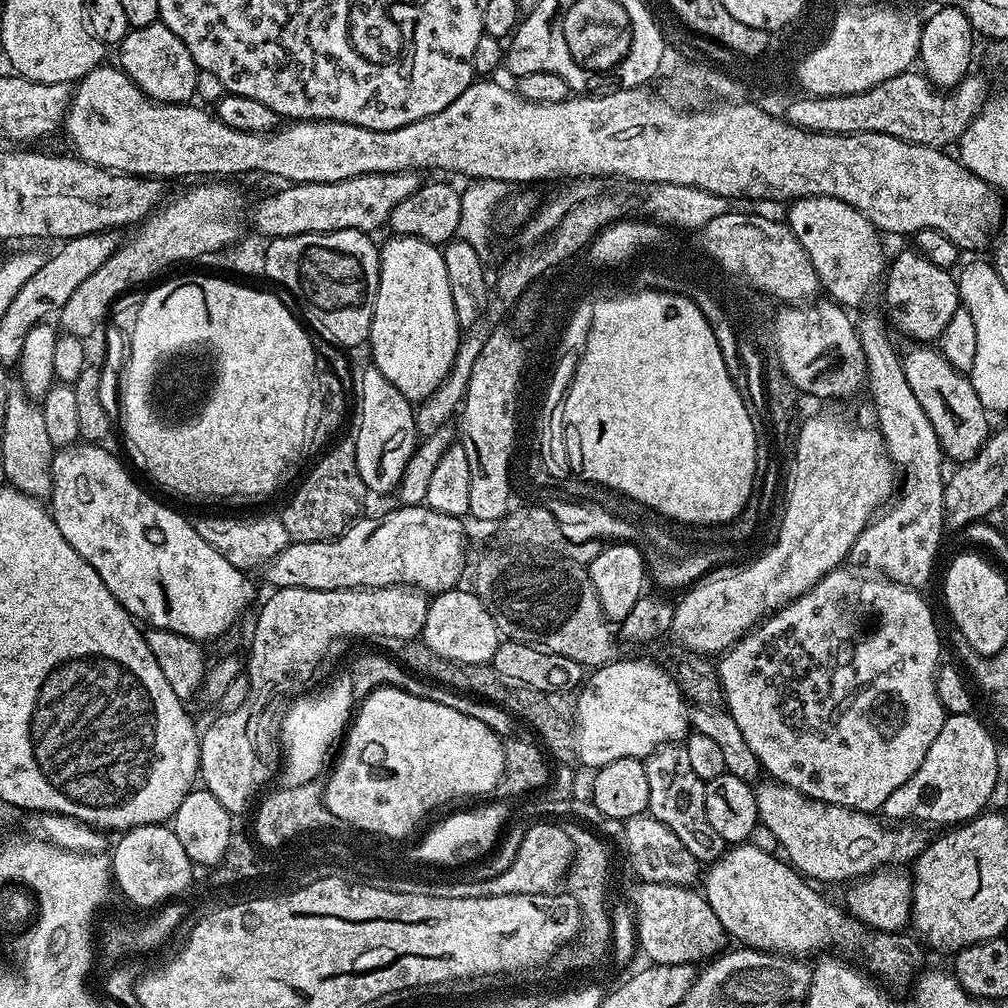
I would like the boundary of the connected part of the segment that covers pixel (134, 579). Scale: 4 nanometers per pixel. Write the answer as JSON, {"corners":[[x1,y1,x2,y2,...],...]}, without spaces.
{"corners":[[77,442,71,444,69,448,59,449,53,455,50,511,58,530,62,530,62,538,66,538,66,542,70,542,70,546,74,546,74,550,78,550,78,554,82,554,82,558,86,558,86,562,90,562,90,566,94,566,94,570,98,570,98,574,102,578,102,582,106,582,110,594,114,594,114,598,118,598,120,605,132,617,139,618,141,621,149,620,147,623,151,627,170,630,174,634,182,634,186,638,201,642,207,642,207,640,214,639,215,636,222,635,223,632,230,631,235,626,236,619,247,610,248,603,252,600,252,584,244,577,247,575,230,562,226,562,226,558,222,558,222,554,218,554,218,550,214,550,214,546,210,546,210,542,206,542,202,538,202,534,198,534,196,525,191,519,188,521,182,513,175,512,174,509,167,508,164,504,159,504,152,496,147,496,132,481,131,474,124,469,125,461,123,459,120,461,118,457,116,452,108,452,96,442]]}

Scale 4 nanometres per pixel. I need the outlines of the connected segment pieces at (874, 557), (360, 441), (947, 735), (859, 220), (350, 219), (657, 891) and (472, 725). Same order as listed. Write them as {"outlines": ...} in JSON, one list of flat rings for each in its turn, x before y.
{"outlines":[[[868,312,864,317,859,317,858,331,862,342,862,352,868,366,866,392,872,395,872,404,876,407,877,422,875,423,878,425,880,437,884,440,884,447,887,448,893,465,902,473,902,479,898,484,898,495,891,501,890,507,881,511,872,523,867,524,854,542,851,559,853,561,864,560,865,566,868,567,865,569,892,580,896,584,904,584,907,588,920,590,932,576,936,555,940,552,940,539,946,536,943,516,943,494,946,481,946,472,945,470,943,472,943,468,944,464,946,465,946,457,940,448,938,434,934,434,934,426,930,426,930,418,926,418,926,410,918,406,918,398,914,398,914,390,910,390,910,382,906,382,901,353,899,351,896,353,892,338,888,334,889,325,886,320,885,324,878,313]],[[367,366,358,372,358,388,360,384,360,417,356,420,356,465,358,474,362,474,362,482,367,486,369,493,392,492,400,487,400,479,404,477,406,466,410,458,416,453,418,433,416,431,416,413,413,401,406,399,374,366]],[[948,714,944,717,942,730,938,730,938,738,934,738,930,750,926,750,922,766,918,766,916,773,886,798,882,812,892,822,959,826,989,807,988,799,996,792,999,776,1000,756,983,722,976,714]],[[801,196,787,205,786,223,790,231,802,242,802,250,814,262,814,270,820,279,820,287,833,301,839,302,845,309,853,310,872,291,881,287,886,276,886,260,884,264,884,248,880,245,881,233,854,206,842,202,838,198,825,196]],[[387,172,386,174,370,174,369,176,355,176,349,180,326,182,325,184,293,184,289,183,281,192,273,196,264,196,256,204,256,209,251,209,250,224,264,235,264,238,278,236,297,236,311,232,333,232,334,230,358,230,369,234,375,233,375,228,384,228,388,223,390,214,398,202,410,198,420,189,422,180,414,172]],[[637,883,631,903,634,905,638,948,654,964,699,965,717,955,716,944,729,943,718,914,710,910,708,900,695,887,683,888,673,884]],[[381,687,365,696,359,701,355,709,354,719,343,739,342,747,334,760,334,767,328,772,325,786,325,796,328,804,332,804,331,809,338,814,338,821,342,818,356,820,356,825,364,828,376,828,376,835,388,835,391,838,401,838,408,836,420,824,420,819,427,812,435,810,439,804,448,804,451,800,460,800,463,796,484,796,495,793,496,783,502,778,504,773,504,740,490,726,485,726,483,722,478,722,478,718,470,718,466,714,458,714,450,706,438,706,438,702,432,702,426,698,415,697,414,694,406,693,402,689]]]}

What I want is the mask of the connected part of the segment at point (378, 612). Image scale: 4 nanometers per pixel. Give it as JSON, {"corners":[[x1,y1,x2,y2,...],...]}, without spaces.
{"corners":[[403,586,399,588,347,588,346,590,306,590,305,588,278,588,275,589,275,591,273,591,271,594,273,596,261,606,260,613,258,613,256,616,256,625,254,625,252,628,252,645,250,645,248,648,248,660,246,656,246,673,249,678,248,703,245,708,238,706,238,710,217,715,217,720,214,721,213,724,205,730,205,732,203,729,202,735,200,736,199,779,202,781,202,784,204,780,203,787,206,789,206,791,210,794,214,794,214,798,218,798,218,802,222,802,222,806,226,806,226,810,233,814,239,814,239,812,242,811,248,803,251,801,253,803,254,800,254,795,251,791,251,783,254,782,254,778,256,777,258,764,251,754,250,745,248,745,246,742,246,726,249,724,250,720,248,714,253,713,255,708,265,701,267,689,273,688,275,684,294,684,302,682,306,684,304,686,311,685,312,683,310,682,312,680,312,675,314,675,315,672,318,672,318,669,321,667,321,663,317,662,316,656,319,656,319,658,324,660,322,655,320,655,320,652,325,654,325,656,328,656,330,652,330,650,327,649,324,644,332,648,333,645,337,643,337,640,342,639,343,636,352,635,356,640,400,640,399,642,407,642,409,640,417,639,417,637,423,633,424,623,426,622,426,614,428,613,428,605,430,603,429,597,425,595,425,593,421,592,420,589,406,588]]}

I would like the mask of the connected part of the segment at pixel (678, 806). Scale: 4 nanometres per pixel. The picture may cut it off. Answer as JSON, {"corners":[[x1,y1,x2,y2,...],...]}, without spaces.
{"corners":[[679,743,666,744,647,757,644,769,646,782,650,782,650,815,658,818,658,822,670,826,670,830,678,834,682,846,686,846,686,850,690,850,696,860,711,862,724,855,724,840,718,838,718,833,712,829,710,822,706,822,706,781,694,774,686,748]]}

